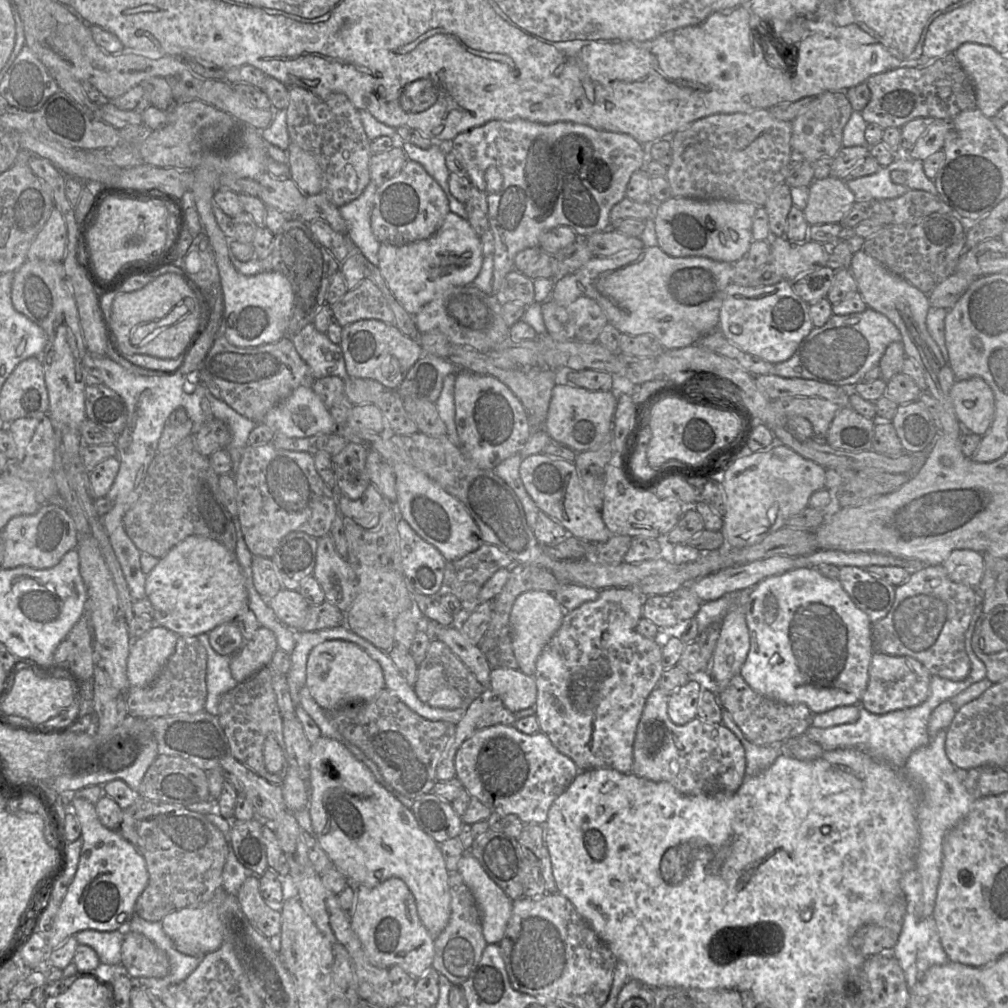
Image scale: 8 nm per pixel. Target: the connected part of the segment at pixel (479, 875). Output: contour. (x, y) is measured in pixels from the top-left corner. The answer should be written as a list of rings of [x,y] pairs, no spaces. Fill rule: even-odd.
[[[472,854],[463,855],[456,872],[462,876],[475,898],[486,942],[498,944],[510,919],[513,901],[488,877]]]

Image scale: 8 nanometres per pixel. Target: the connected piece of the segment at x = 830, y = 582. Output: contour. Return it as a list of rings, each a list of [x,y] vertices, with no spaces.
[[[808,567],[796,568],[777,576],[768,577],[752,588],[749,600],[745,604],[745,619],[749,631],[750,647],[739,676],[753,690],[778,702],[803,704],[814,714],[826,712],[838,706],[859,705],[868,684],[869,666],[874,654],[871,639],[872,622],[867,614],[853,603],[838,579],[829,579],[820,574],[816,568]]]

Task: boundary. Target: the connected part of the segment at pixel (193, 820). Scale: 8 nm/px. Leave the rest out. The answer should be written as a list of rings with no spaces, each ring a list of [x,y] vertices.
[[[139,797],[134,804],[123,810],[122,820],[116,831],[135,847],[146,863],[148,885],[135,904],[135,914],[143,920],[161,922],[166,915],[179,909],[202,906],[211,901],[222,888],[222,872],[228,855],[228,842],[223,833],[202,813]]]

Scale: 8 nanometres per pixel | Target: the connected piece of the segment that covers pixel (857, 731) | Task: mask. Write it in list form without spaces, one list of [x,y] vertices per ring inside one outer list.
[[[969,642],[969,659],[971,670],[965,680],[954,681],[932,675],[930,679],[930,692],[928,698],[920,705],[895,710],[884,714],[870,713],[860,707],[859,717],[851,723],[839,724],[826,728],[809,727],[805,735],[823,750],[834,750],[838,748],[858,748],[866,751],[875,758],[887,763],[897,770],[902,770],[911,753],[926,746],[931,737],[928,731],[928,721],[932,711],[942,702],[949,701],[975,682],[985,679],[986,668],[981,659],[971,650]]]

